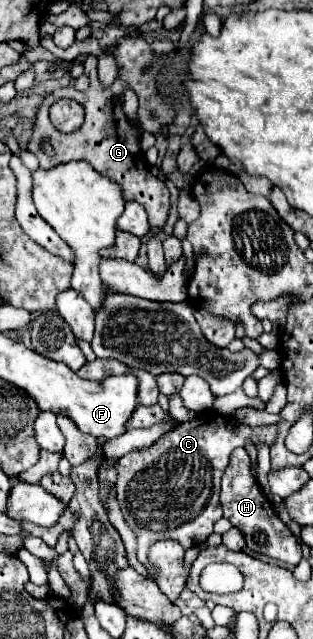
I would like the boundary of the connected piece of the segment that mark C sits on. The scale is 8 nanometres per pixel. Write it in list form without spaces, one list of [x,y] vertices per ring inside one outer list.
[[[211,410],[185,424],[177,424],[151,448],[125,454],[117,462],[117,500],[137,536],[139,562],[147,564],[147,552],[159,540],[177,540],[187,548],[195,538],[191,532],[201,532],[201,542],[205,542],[213,532],[213,524],[223,516],[219,492],[231,452],[251,440],[255,446],[263,440],[271,446],[275,436],[277,426],[247,426],[233,416]]]

